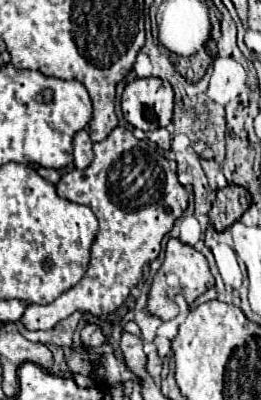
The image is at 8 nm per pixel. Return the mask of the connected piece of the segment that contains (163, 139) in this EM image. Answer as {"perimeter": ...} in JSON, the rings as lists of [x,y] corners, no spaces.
{"perimeter":[[[155,129],[153,133],[149,133],[149,139],[153,141],[153,143],[157,143],[161,149],[165,149],[165,151],[169,151],[171,147],[169,147],[169,143],[171,143],[171,135],[169,135],[169,131],[167,129]]]}

